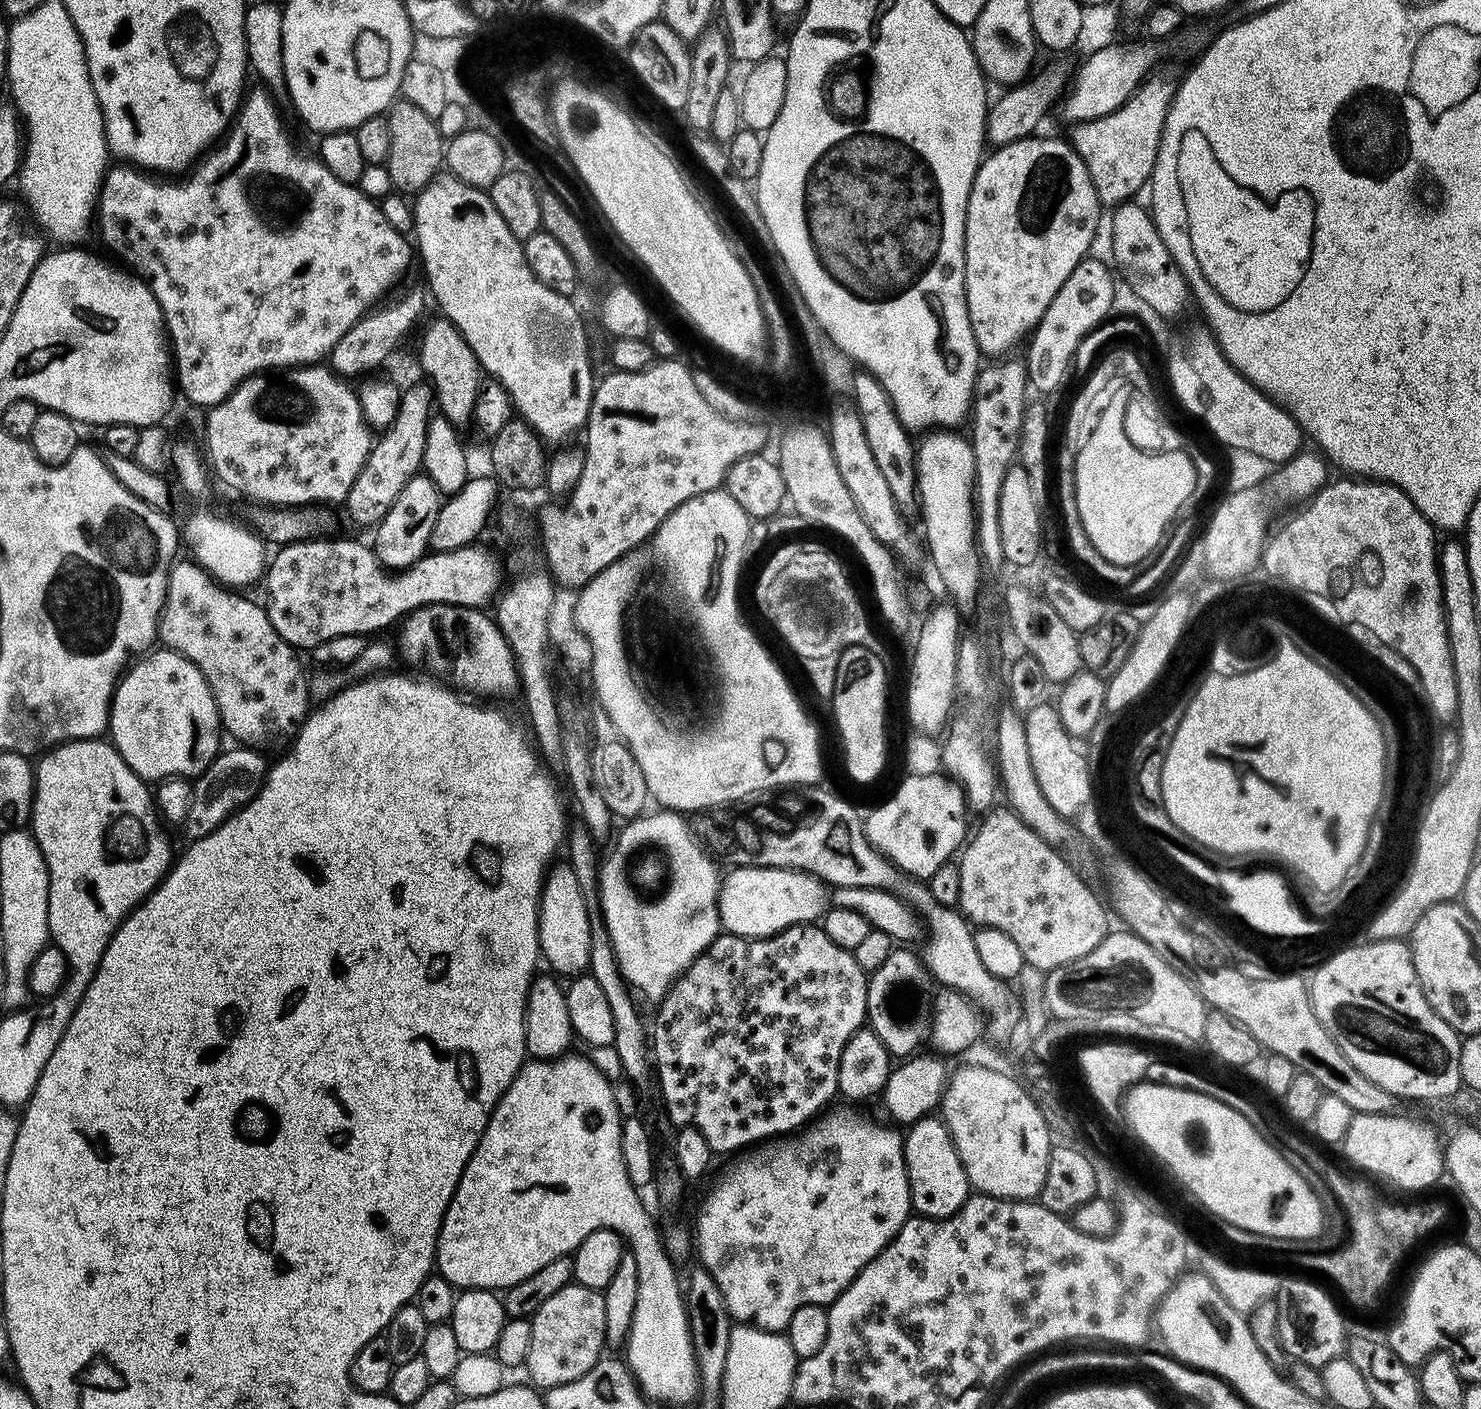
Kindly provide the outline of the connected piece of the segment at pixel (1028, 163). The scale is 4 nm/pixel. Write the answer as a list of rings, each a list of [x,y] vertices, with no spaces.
[[[1036,139],[1019,140],[1005,148],[996,148],[993,156],[985,155],[968,199],[964,231],[966,306],[976,344],[988,358],[1007,357],[1011,348],[1019,346],[1020,339],[1022,344],[1025,337],[1035,332],[1037,322],[1046,314],[1046,306],[1062,290],[1062,282],[1089,255],[1095,222],[1102,211],[1090,174],[1071,143],[1067,139]]]

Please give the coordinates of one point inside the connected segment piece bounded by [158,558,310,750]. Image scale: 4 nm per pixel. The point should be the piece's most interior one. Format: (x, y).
(260, 689)

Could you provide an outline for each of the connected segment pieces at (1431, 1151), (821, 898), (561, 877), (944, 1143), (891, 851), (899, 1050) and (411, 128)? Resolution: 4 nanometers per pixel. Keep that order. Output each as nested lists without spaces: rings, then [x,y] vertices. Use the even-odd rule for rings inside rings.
[[[1356,1114],[1342,1141],[1342,1149],[1352,1164],[1372,1176],[1389,1180],[1404,1192],[1416,1192],[1436,1184],[1445,1175],[1441,1137],[1428,1124],[1401,1114]]]
[[[733,867],[732,872],[723,877],[720,881],[720,897],[718,898],[718,908],[720,910],[720,927],[727,935],[730,936],[744,936],[748,940],[761,940],[767,936],[778,934],[782,930],[786,930],[795,924],[811,924],[819,921],[824,916],[825,912],[830,908],[830,892],[826,887],[824,881],[816,876],[811,876],[808,872],[795,872],[789,868],[738,868]]]
[[[557,863],[545,875],[544,889],[540,892],[540,917],[538,918],[538,934],[540,935],[540,950],[543,963],[549,964],[553,973],[561,977],[575,978],[588,972],[590,962],[590,914],[584,905],[582,886],[578,886],[578,874],[567,863]]]
[[[929,1114],[907,1129],[904,1136],[904,1161],[913,1209],[919,1215],[944,1220],[968,1201],[970,1185],[948,1127],[943,1119],[936,1117],[935,1120],[934,1117],[935,1115]]]
[[[908,774],[905,777],[885,804],[878,805],[869,816],[863,817],[864,836],[901,872],[928,882],[939,867],[961,851],[970,832],[969,801],[965,789],[947,775]]]
[[[893,949],[882,966],[869,975],[866,1024],[881,1039],[889,1056],[911,1057],[919,1049],[916,1047],[929,1039],[933,999],[934,981],[917,953]]]
[[[403,98],[393,101],[386,119],[390,126],[390,154],[386,161],[388,176],[396,183],[393,184],[395,191],[418,194],[430,181],[436,179],[445,163],[445,137],[441,136],[433,116],[418,110],[418,106]]]

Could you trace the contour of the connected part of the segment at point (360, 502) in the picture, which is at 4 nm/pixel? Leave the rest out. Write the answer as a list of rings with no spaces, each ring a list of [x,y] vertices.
[[[427,383],[424,384],[405,387],[401,391],[394,422],[379,433],[358,478],[354,478],[354,486],[350,486],[350,494],[344,499],[342,511],[348,515],[350,523],[360,528],[371,529],[379,524],[386,510],[394,506],[394,498],[402,494],[402,486],[406,486],[406,482],[410,482],[410,478],[421,471],[430,419],[428,410],[434,406],[433,389]]]

